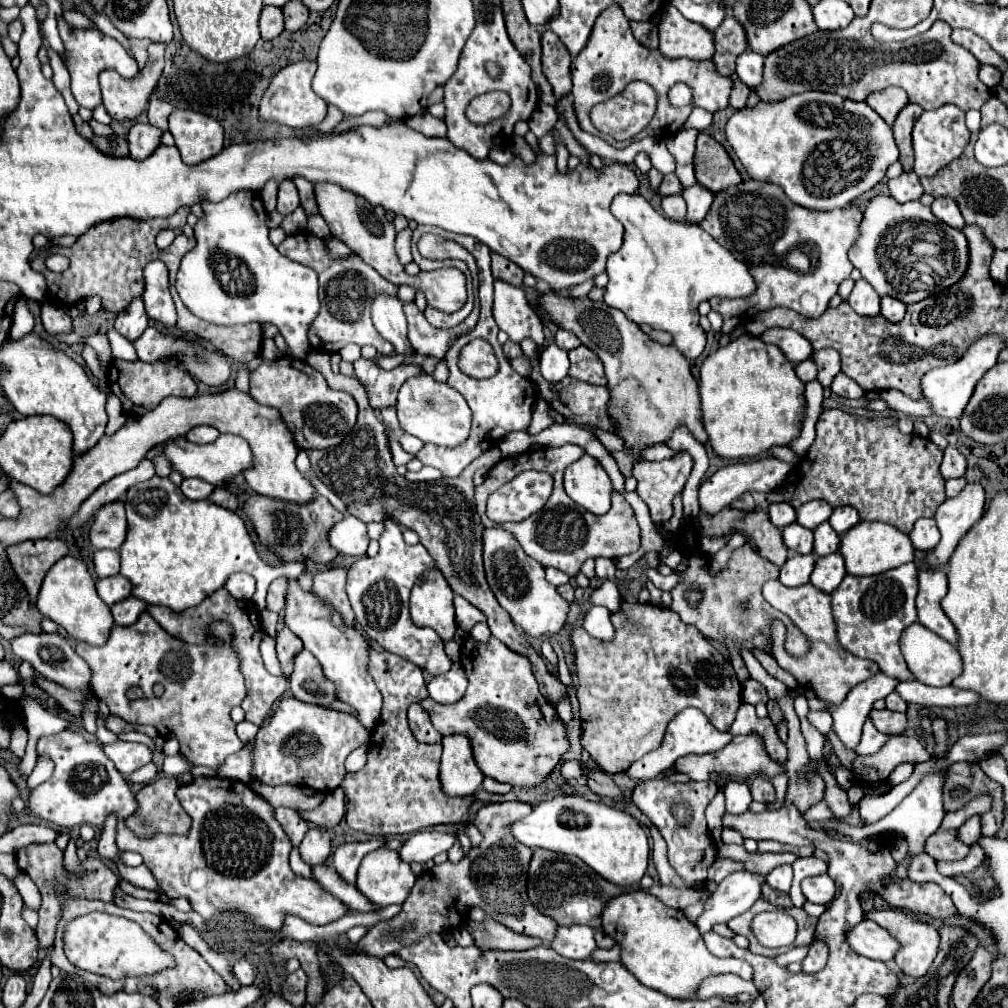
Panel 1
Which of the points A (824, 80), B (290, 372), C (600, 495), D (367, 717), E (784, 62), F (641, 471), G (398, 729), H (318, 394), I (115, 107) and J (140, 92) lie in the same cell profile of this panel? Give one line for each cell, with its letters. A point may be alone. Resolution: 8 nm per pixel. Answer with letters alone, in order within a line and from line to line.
A E
B H
C
D
F
G
I J

